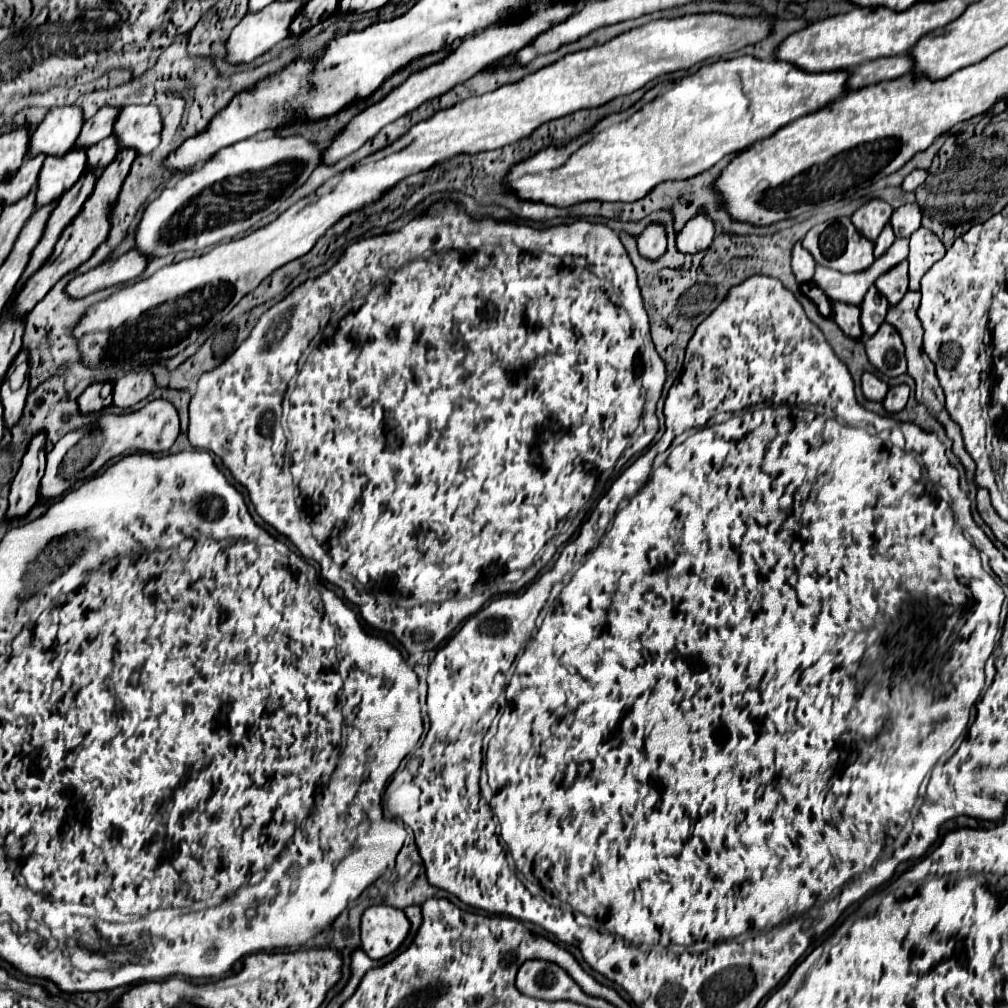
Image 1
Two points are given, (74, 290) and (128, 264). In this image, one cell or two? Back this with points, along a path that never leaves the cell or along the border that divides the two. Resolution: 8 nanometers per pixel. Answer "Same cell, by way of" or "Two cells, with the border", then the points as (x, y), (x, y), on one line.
Same cell, by way of (87, 287)

